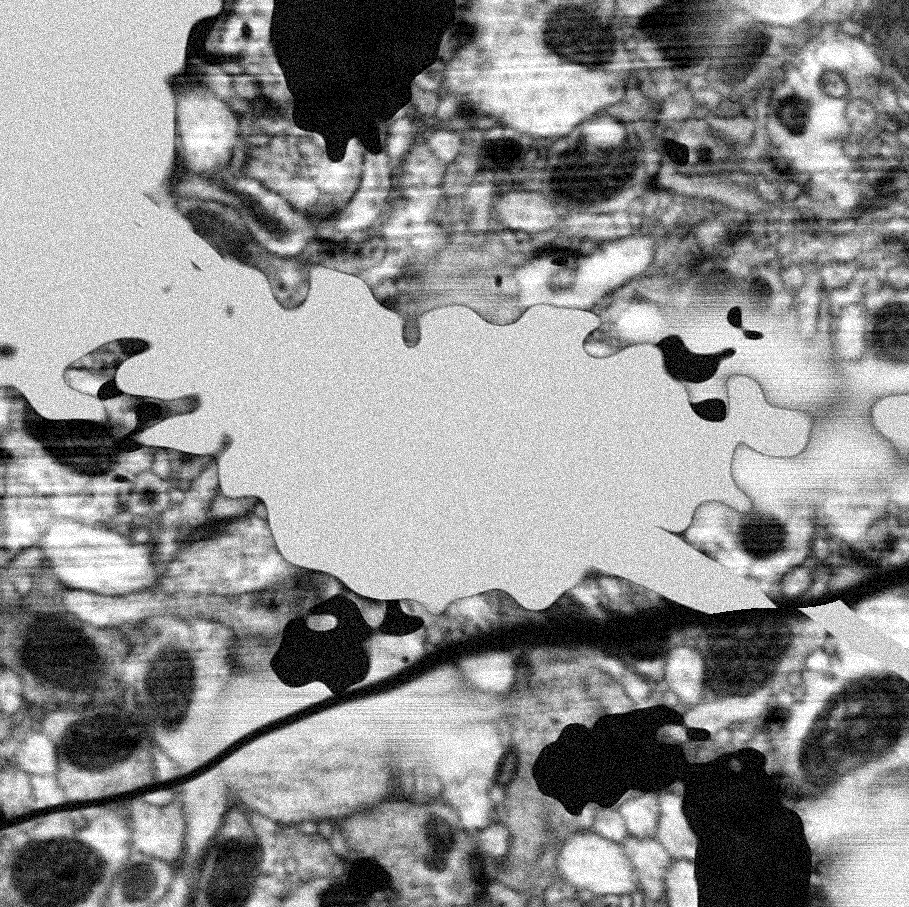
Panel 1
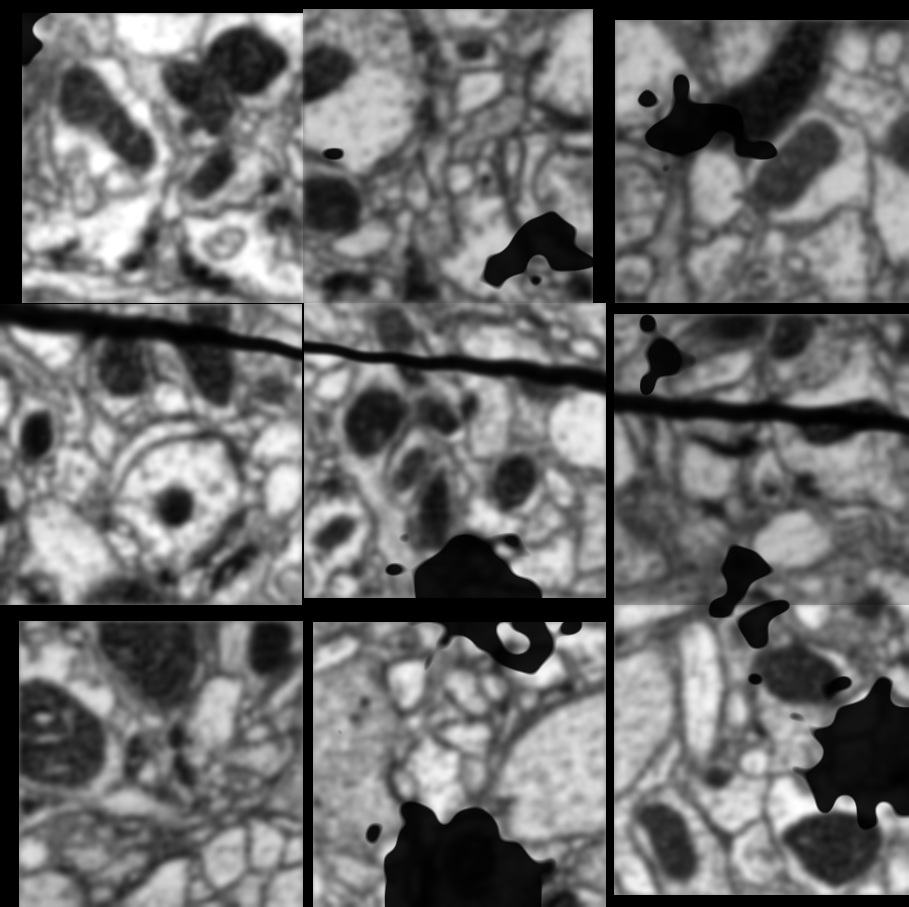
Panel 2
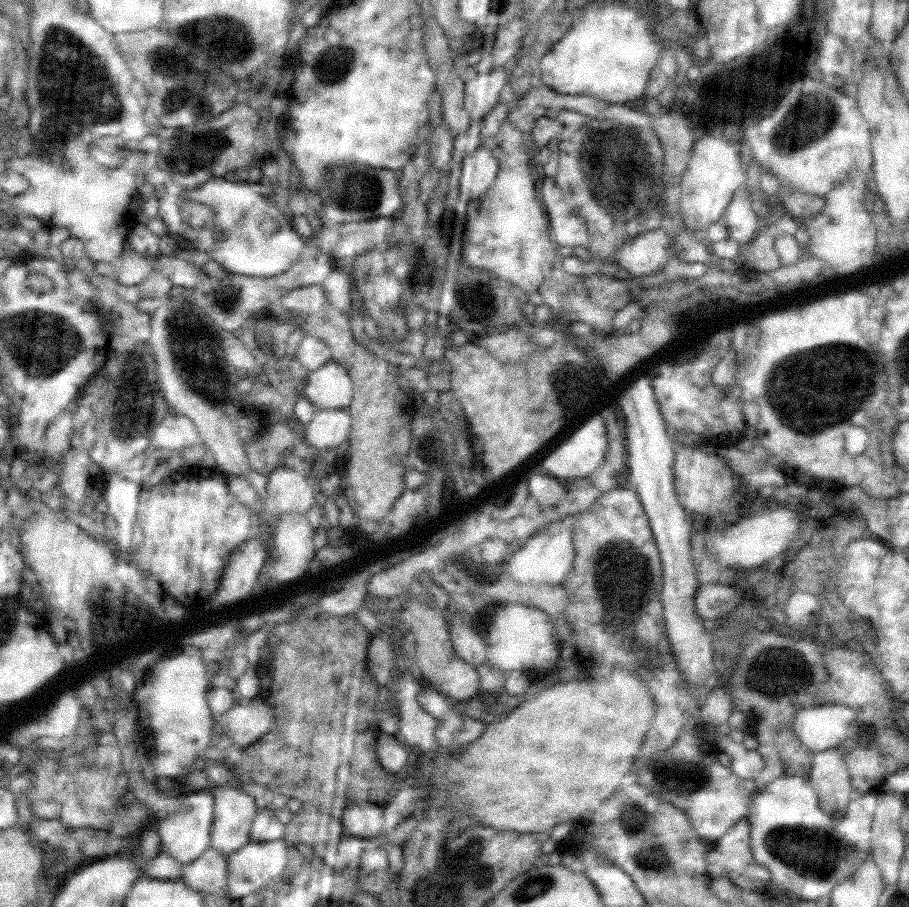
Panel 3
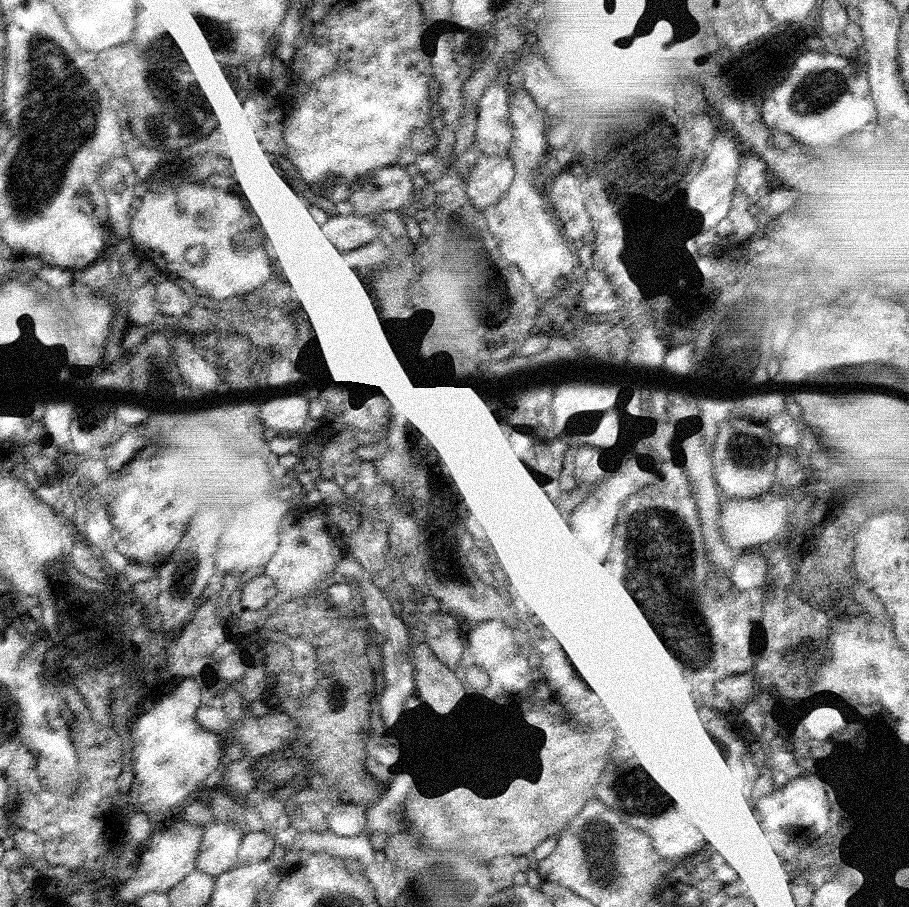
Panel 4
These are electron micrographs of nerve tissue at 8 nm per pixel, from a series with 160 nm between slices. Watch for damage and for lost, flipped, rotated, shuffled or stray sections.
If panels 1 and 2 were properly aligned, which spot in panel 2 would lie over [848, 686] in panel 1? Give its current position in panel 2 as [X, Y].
[67, 710]

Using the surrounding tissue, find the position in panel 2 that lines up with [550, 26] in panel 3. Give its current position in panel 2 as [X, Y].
[532, 40]

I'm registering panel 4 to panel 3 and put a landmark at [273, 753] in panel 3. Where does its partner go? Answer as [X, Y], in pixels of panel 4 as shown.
[272, 767]

